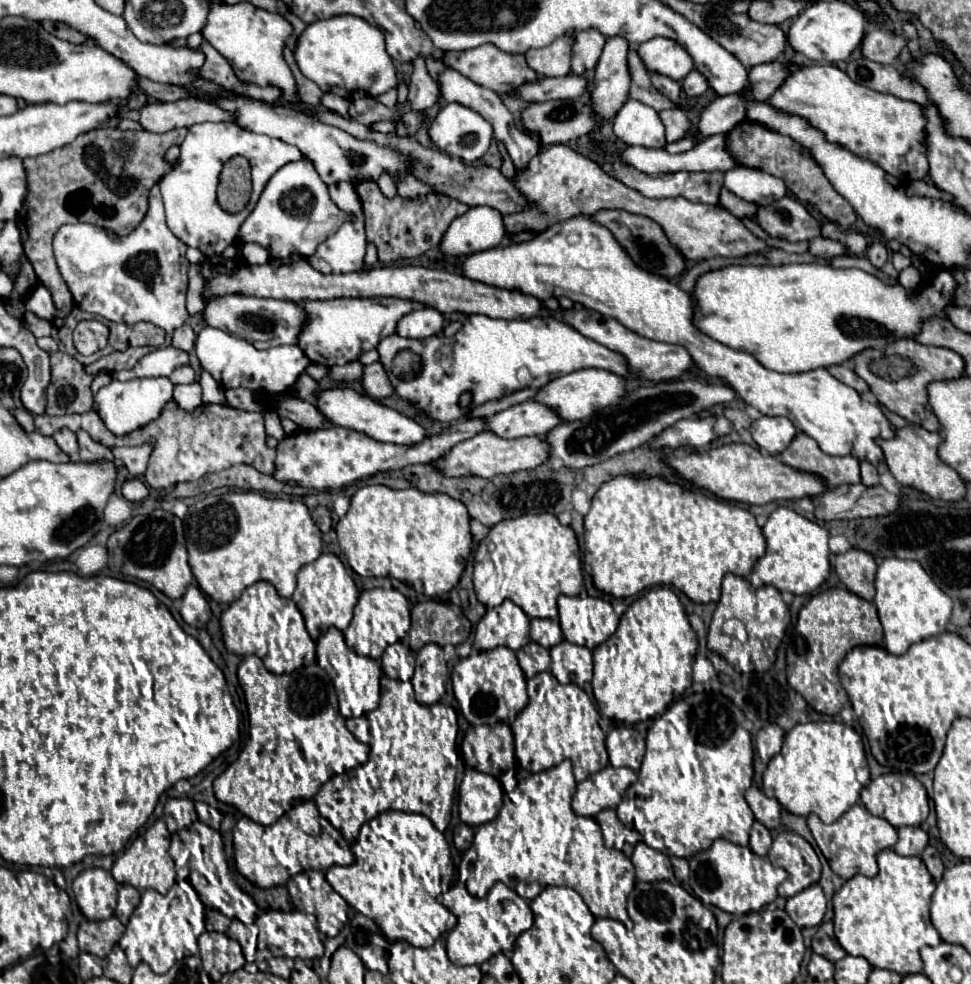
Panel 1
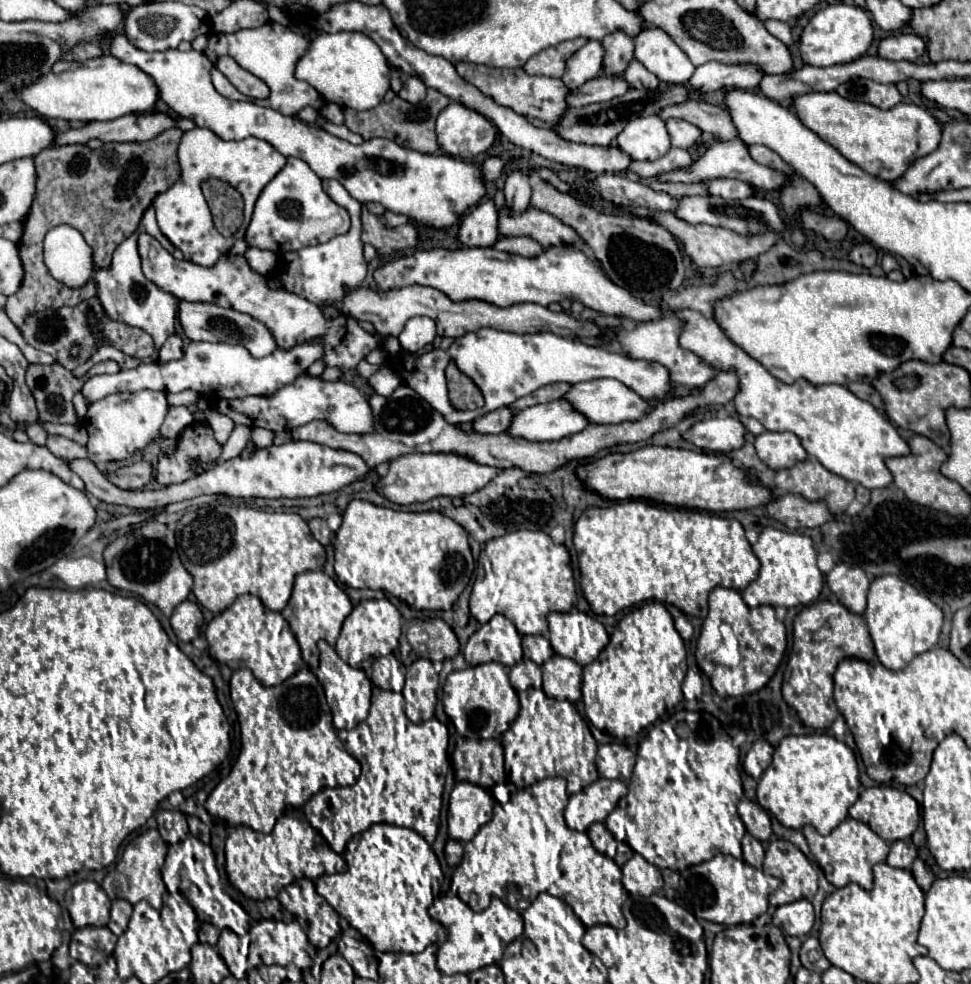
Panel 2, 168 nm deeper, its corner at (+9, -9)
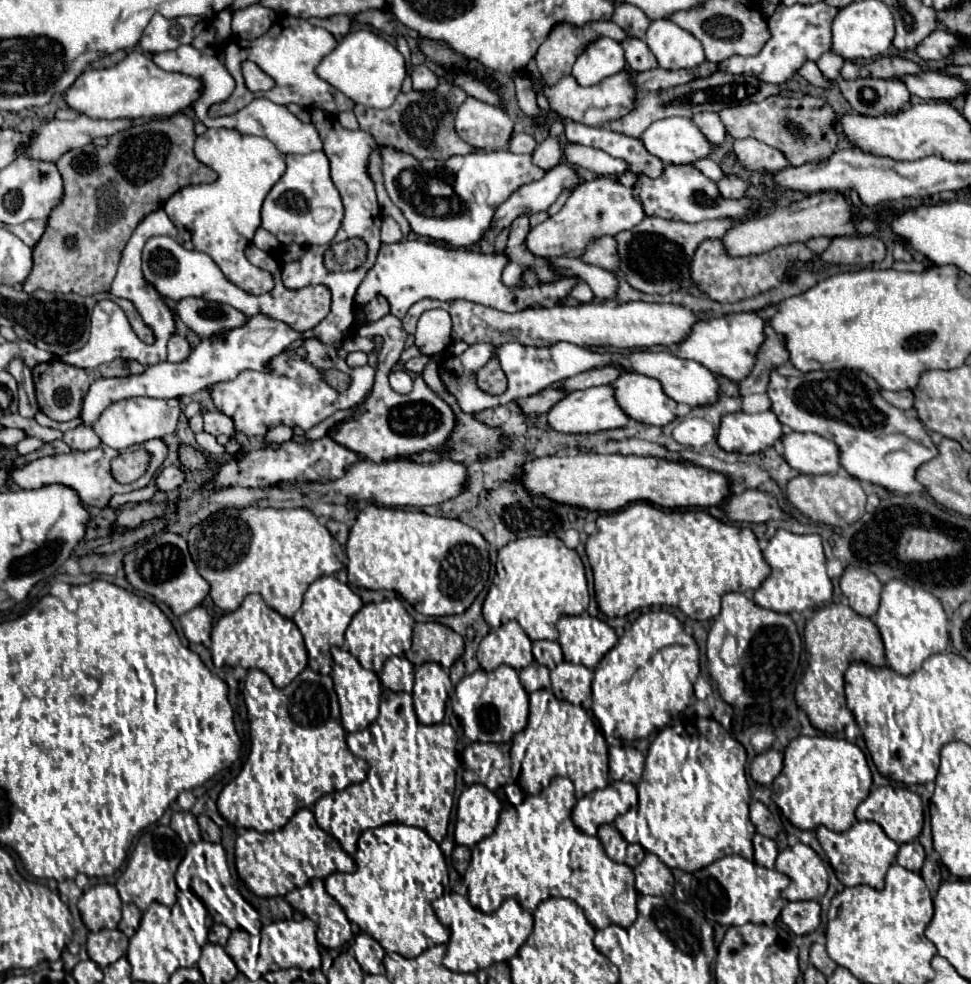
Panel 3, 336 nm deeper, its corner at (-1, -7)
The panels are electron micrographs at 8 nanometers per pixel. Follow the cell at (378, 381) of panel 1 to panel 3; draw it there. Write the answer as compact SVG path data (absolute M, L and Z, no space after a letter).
M395 368L389 374L389 384L399 394L409 394L413 390L413 378L411 378L411 374L405 368Z

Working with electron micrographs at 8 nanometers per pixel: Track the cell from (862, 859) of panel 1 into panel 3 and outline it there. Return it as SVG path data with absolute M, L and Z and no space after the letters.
M855 822L845 832L831 832L825 826L817 828L817 840L821 848L825 850L831 866L835 868L835 874L841 884L845 886L859 886L867 884L875 890L883 890L885 886L885 874L889 866L895 862L895 854L899 850L897 842L891 842L887 834L883 834L883 828L875 822Z

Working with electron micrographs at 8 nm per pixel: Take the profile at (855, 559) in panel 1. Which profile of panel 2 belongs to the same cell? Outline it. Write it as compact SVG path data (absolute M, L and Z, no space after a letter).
M839 562L827 574L827 584L845 608L849 608L853 614L863 614L867 608L869 578L859 566Z

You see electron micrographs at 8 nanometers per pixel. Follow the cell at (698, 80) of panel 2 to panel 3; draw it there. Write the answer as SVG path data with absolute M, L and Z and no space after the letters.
M823 2L817 4L795 4L795 6L783 6L777 4L775 12L767 18L767 26L773 26L773 34L765 42L763 50L757 56L739 56L719 63L719 70L729 74L745 74L755 76L769 84L781 84L793 78L793 74L807 62L817 62L821 54L831 50L831 22L839 8L827 6Z

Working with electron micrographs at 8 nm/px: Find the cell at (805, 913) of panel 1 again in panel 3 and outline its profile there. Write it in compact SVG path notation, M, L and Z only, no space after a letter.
M815 900L809 902L787 902L787 906L781 910L781 920L787 924L787 928L795 934L809 934L817 930L821 922L821 906Z

